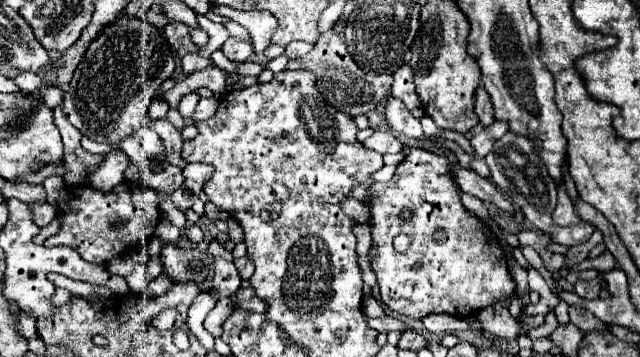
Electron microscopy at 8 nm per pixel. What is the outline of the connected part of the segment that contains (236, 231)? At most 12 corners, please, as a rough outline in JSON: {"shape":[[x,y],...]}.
{"shape":[[230,216],[229,238],[236,244],[244,242],[239,222]]}

